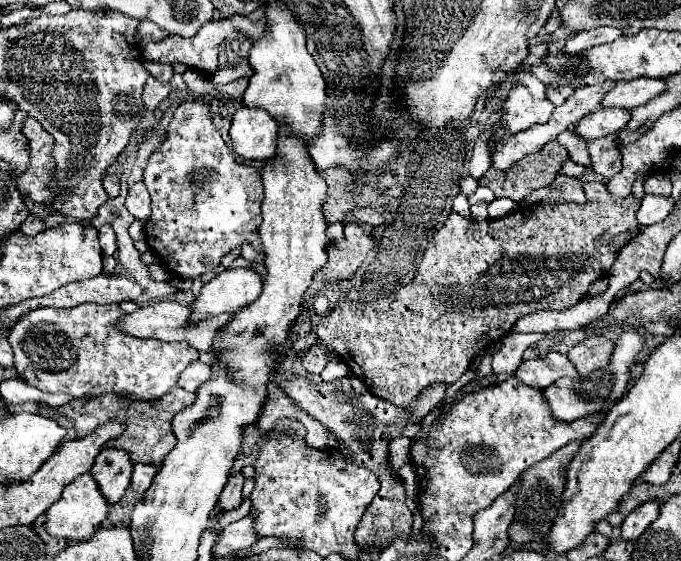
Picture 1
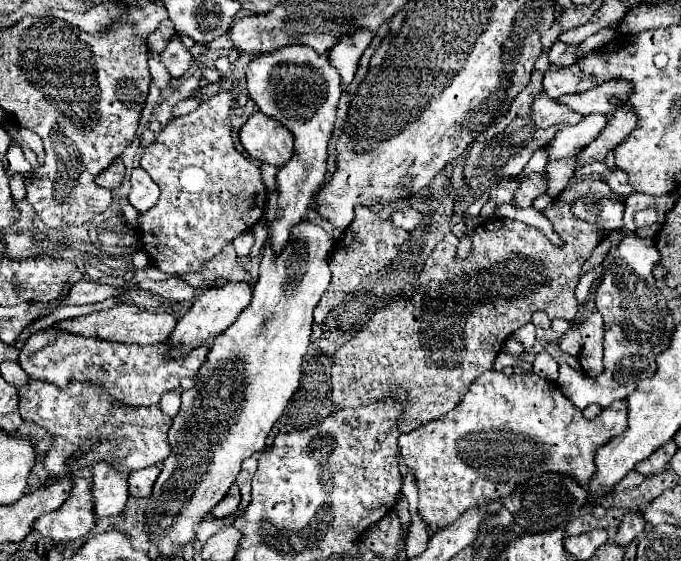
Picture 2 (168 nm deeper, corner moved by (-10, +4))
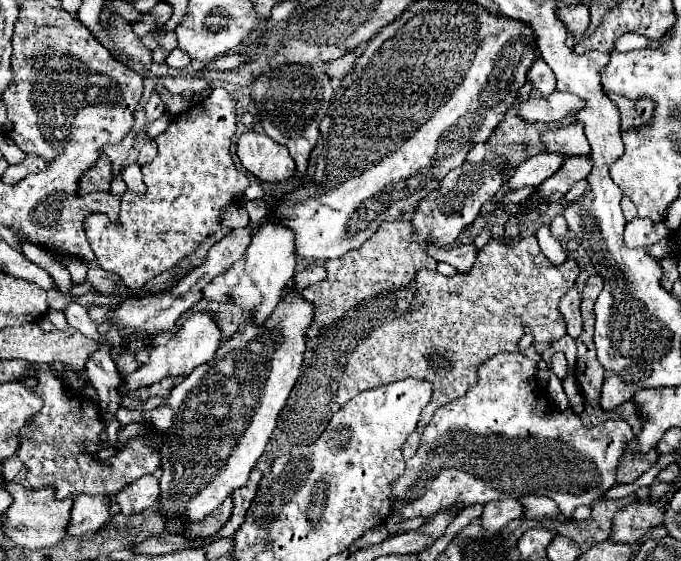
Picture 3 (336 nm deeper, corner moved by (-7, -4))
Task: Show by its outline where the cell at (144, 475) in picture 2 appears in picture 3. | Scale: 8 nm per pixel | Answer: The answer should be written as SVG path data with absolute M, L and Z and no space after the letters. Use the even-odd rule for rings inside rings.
M145 476L131 482L131 486L125 486L115 496L115 502L119 504L121 512L129 516L153 506L157 498L159 498L159 480L155 476Z

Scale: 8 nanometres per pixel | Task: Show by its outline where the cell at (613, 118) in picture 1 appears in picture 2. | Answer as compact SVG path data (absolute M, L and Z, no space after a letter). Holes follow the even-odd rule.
M588 114L582 118L582 122L574 126L564 126L556 138L546 146L550 160L554 158L566 158L578 154L584 146L588 146L598 134L606 128L608 116L602 114Z

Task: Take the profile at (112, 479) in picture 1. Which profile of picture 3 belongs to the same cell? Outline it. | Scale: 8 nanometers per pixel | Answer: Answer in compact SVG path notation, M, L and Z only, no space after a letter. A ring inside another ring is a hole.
M79 494L73 498L71 522L67 524L67 536L81 536L87 532L97 532L99 526L111 520L107 498Z

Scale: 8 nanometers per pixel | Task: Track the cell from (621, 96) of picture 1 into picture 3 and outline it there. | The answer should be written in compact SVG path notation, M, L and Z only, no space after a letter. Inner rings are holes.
M553 92L543 98L529 96L529 100L521 102L517 108L517 116L525 122L557 122L567 114L575 114L575 110L583 108L583 100L569 92Z

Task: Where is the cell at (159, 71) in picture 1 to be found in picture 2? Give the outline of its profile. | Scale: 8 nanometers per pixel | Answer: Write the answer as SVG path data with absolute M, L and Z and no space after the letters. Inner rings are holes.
M176 36L170 40L170 46L164 48L160 60L166 66L166 70L172 74L172 78L182 78L192 64L192 56L186 52L184 44Z

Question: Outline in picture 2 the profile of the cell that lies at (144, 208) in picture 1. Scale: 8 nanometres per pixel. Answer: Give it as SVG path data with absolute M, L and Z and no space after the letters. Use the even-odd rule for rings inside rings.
M136 166L132 170L130 182L132 182L132 192L128 196L130 204L138 212L154 208L154 204L158 202L158 196L160 196L160 188L154 184L154 180L150 178L150 174L146 174L146 170L142 166Z

